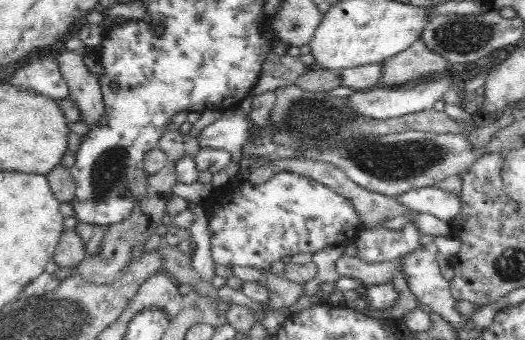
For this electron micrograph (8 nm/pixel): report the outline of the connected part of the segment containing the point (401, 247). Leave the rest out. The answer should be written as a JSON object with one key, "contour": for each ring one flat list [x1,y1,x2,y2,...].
{"contour":[[414,221,406,223,402,229,363,229,358,240,358,257,367,263,400,260,420,247,422,235]]}

